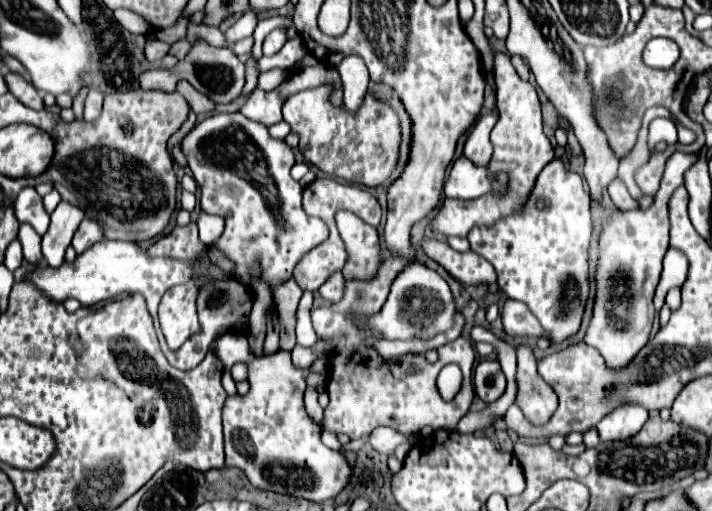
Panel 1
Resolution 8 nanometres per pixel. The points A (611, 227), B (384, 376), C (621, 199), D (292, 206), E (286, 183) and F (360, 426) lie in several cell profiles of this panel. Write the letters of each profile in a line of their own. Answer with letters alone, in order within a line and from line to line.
A
B F
C
D E

